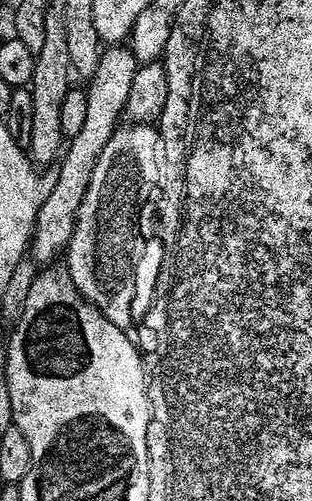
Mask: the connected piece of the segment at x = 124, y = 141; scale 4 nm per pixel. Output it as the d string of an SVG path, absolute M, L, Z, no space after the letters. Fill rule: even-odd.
M127 123L116 129L105 143L89 191L81 199L75 230L65 250L65 268L77 291L109 323L127 329L135 305L135 212L139 192L161 181L161 142L159 130L151 123Z

